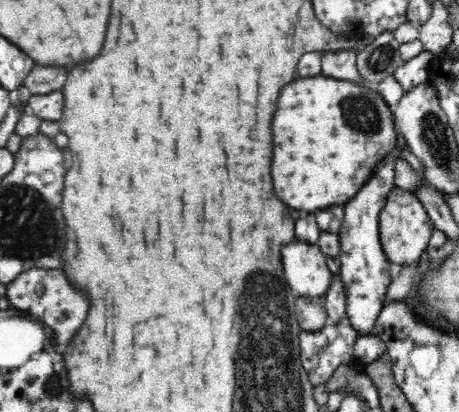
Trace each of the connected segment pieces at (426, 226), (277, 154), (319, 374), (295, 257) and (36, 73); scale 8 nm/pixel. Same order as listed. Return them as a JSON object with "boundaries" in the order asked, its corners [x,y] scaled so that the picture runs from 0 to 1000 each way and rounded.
{"boundaries":[[[[858,451],[828,512],[826,529],[828,587],[841,629],[876,646],[904,643],[919,617],[930,612],[932,587],[948,553],[928,507],[911,490],[911,478],[902,478],[891,461]]],[[[702,180],[623,204],[623,214],[614,214],[614,233],[606,233],[593,291],[593,437],[601,476],[632,505],[675,515],[758,490],[806,432],[815,403],[845,369],[863,371],[869,359],[874,345],[861,320],[854,282],[854,262],[817,218],[817,206],[789,211],[771,197],[732,194]]],[[[756,769],[743,774],[734,786],[717,782],[697,806],[671,808],[654,803],[654,869],[658,891],[662,891],[680,937],[688,939],[697,932],[708,932],[741,883],[765,879],[769,871],[767,840],[771,840],[771,830],[776,830],[784,813],[789,811],[782,811],[760,784]]],[[[641,578],[636,592],[619,592],[614,602],[614,646],[623,684],[649,721],[691,726],[715,709],[723,684],[723,660],[710,641],[710,621],[691,592]]],[[[76,150],[74,165],[52,189],[50,206],[70,231],[105,228],[113,218],[133,218],[144,199],[148,167],[139,160]]]]}

